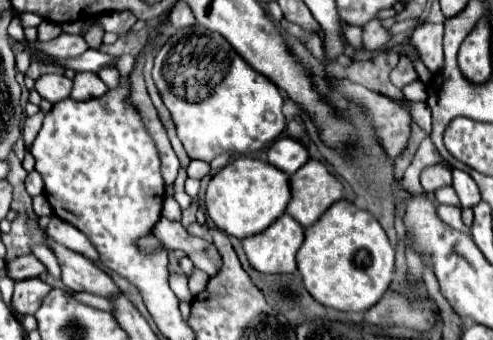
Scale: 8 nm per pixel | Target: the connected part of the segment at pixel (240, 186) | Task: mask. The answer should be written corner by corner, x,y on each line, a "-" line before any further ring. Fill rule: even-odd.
239,156
219,170
207,186
207,214
219,230
235,238
247,238
269,228
287,208
291,200
289,174
271,166
265,160

